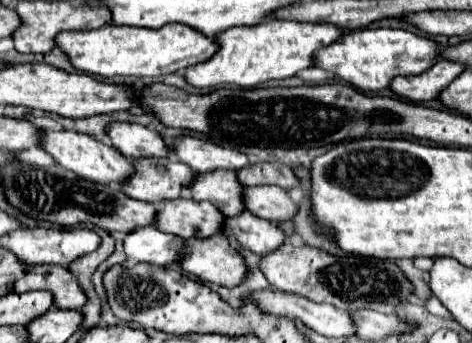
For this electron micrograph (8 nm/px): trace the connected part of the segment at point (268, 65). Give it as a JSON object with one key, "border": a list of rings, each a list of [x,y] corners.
{"border":[[[272,19],[272,21],[264,21],[264,25],[256,25],[252,29],[248,27],[232,27],[228,29],[228,33],[222,33],[220,37],[216,37],[220,41],[220,53],[216,53],[216,57],[208,59],[202,65],[192,65],[186,69],[184,77],[190,85],[194,87],[216,87],[216,85],[238,85],[244,89],[254,89],[270,79],[288,79],[294,77],[298,71],[302,69],[310,69],[314,67],[314,53],[322,47],[332,45],[334,41],[338,41],[344,35],[344,31],[338,25],[330,25],[330,23],[302,23],[302,21],[280,21],[280,19]]]}

